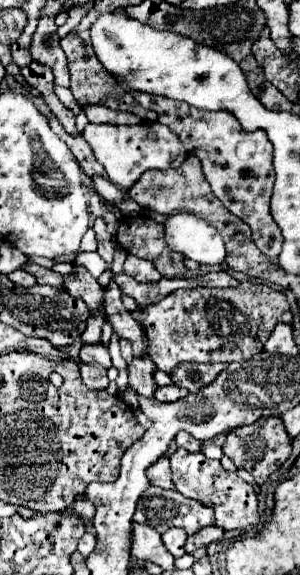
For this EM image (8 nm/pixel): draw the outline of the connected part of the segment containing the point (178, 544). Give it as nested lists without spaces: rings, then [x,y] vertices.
[[[170,528],[168,532],[162,534],[162,540],[164,540],[168,552],[170,552],[174,558],[186,554],[186,550],[184,550],[184,542],[186,542],[186,538],[188,538],[186,532],[180,530],[180,528]]]

